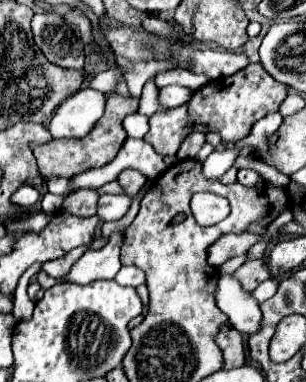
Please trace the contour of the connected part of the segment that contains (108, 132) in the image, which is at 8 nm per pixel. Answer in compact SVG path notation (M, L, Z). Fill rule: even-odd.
M109 93L109 97L111 97L111 101L107 103L107 113L103 113L103 117L95 123L95 129L91 129L91 133L87 137L83 137L83 139L53 139L45 145L31 145L35 159L39 163L39 171L45 179L49 179L49 177L67 177L69 179L75 173L87 171L91 167L103 167L115 159L117 151L121 149L121 145L127 137L125 129L121 127L121 121L129 113L137 111L139 101L133 97L123 97L119 93Z

